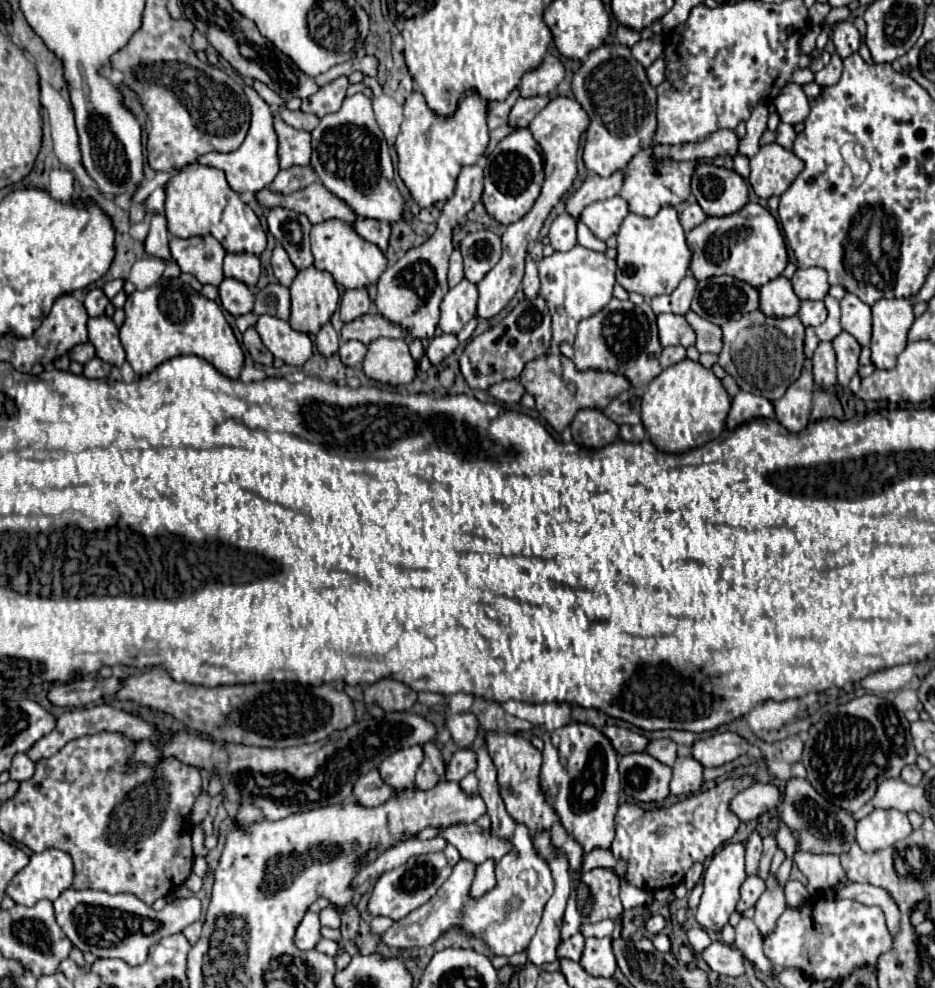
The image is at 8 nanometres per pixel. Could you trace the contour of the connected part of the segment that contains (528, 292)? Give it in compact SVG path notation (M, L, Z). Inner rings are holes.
M527 256L525 266L525 278L523 278L523 294L525 300L533 300L539 294L539 276L537 276L537 264Z

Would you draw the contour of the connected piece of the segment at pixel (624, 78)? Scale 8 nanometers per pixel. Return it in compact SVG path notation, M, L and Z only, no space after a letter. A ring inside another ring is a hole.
M619 42L601 44L601 48L589 52L587 60L583 60L581 68L573 76L573 94L591 120L583 152L583 162L591 172L611 176L615 170L625 168L629 160L643 150L641 136L645 136L645 148L653 144L657 94L645 76L645 68L633 60L627 46Z

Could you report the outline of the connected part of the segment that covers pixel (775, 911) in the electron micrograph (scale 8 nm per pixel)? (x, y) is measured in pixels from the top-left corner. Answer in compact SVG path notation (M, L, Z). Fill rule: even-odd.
M769 874L765 878L765 892L759 896L755 902L755 924L761 934L769 934L775 926L775 920L781 916L781 912L787 908L785 896L783 896L783 886L777 880L775 874Z

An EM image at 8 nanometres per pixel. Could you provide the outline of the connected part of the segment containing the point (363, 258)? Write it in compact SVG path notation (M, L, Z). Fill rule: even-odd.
M325 220L311 228L311 250L315 258L315 268L329 272L337 284L345 288L369 288L377 284L381 272L387 268L389 260L385 254L367 240L361 240L357 232L343 220Z

